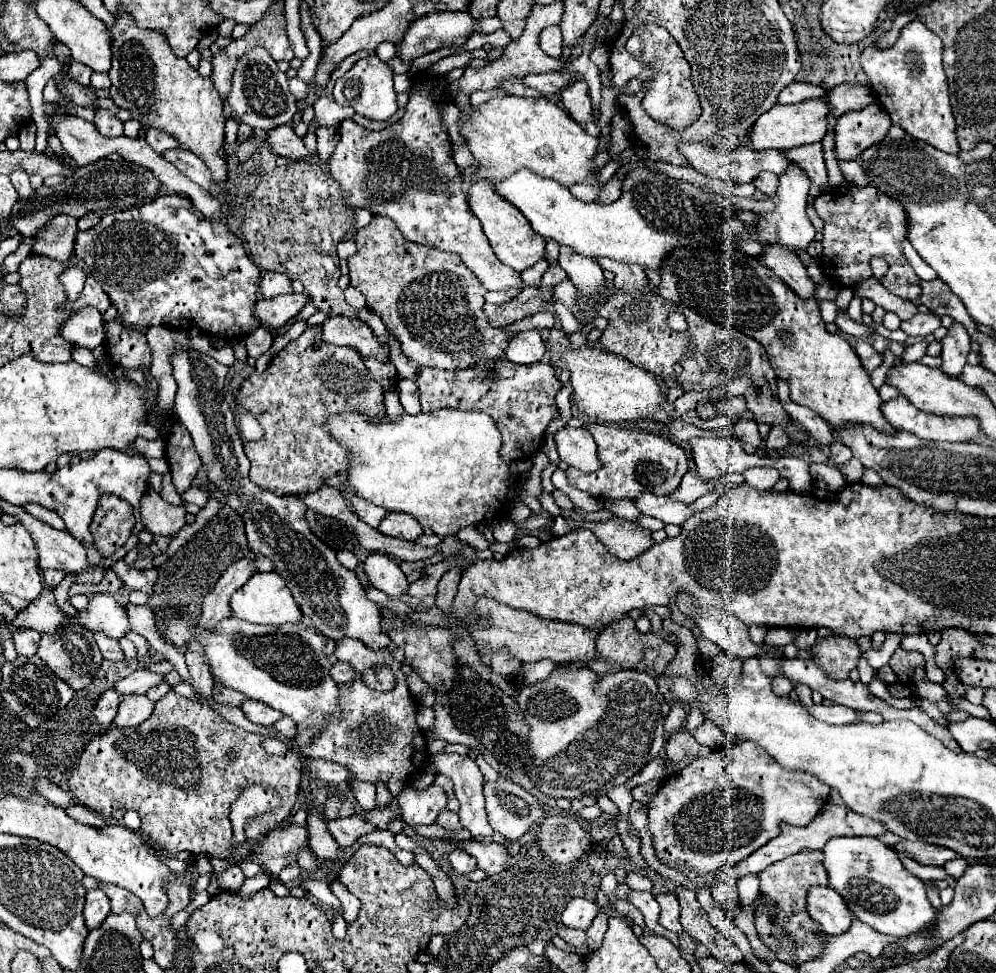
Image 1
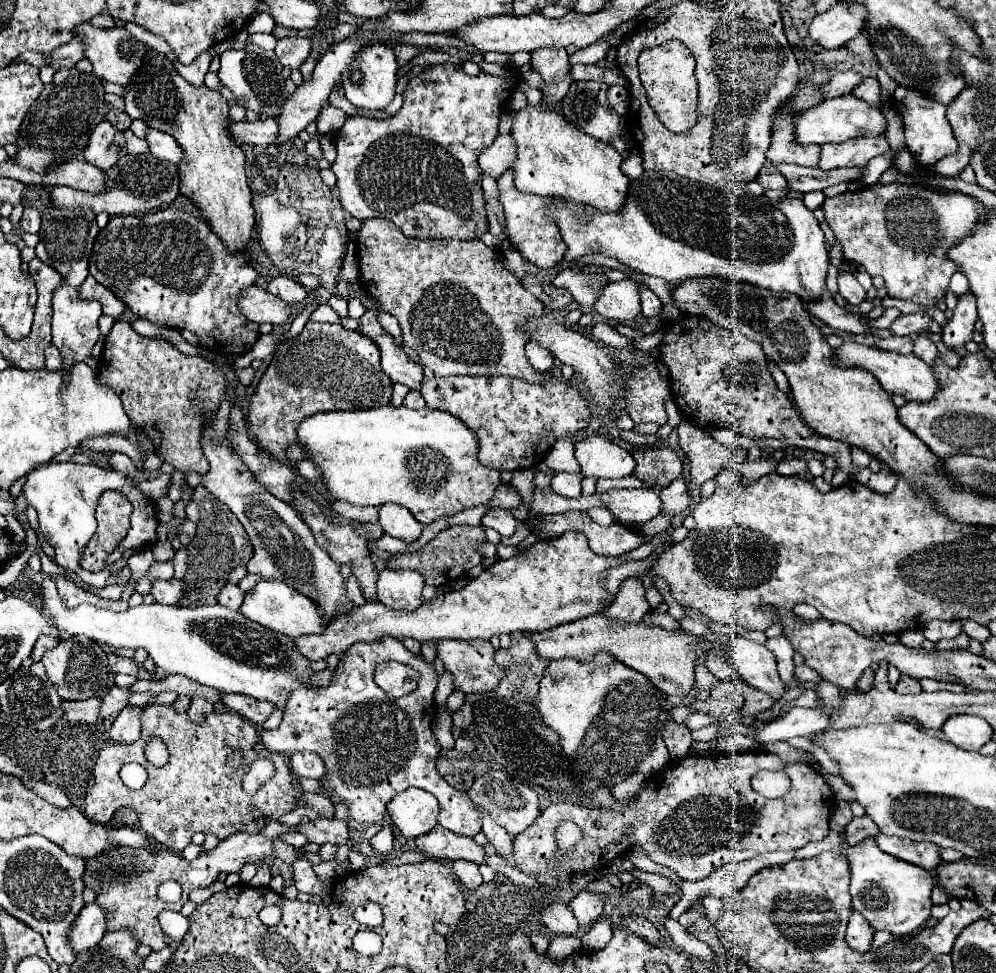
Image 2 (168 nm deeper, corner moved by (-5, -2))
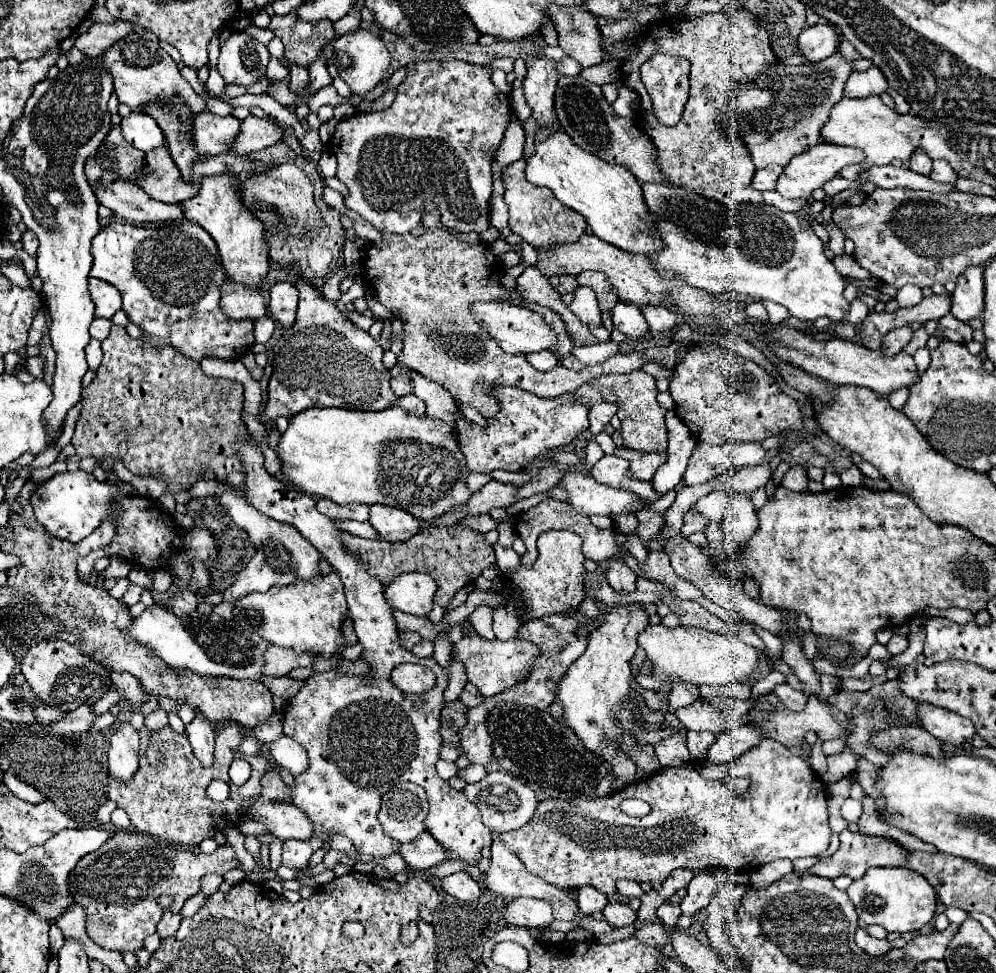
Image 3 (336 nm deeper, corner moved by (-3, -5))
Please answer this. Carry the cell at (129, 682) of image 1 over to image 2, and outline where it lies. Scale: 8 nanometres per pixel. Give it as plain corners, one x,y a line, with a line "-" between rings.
113,686
107,696
103,698
103,704
101,704
101,718
109,718
109,716
115,716
119,714
127,704
129,704
129,696
131,696
131,688
127,686

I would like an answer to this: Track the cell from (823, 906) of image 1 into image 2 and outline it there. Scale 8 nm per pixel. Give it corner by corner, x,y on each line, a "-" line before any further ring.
851,910
847,934
845,934
845,940
851,946
851,950
865,954
873,940
873,932
875,930
869,926
869,922
865,922
865,918
861,918
861,914
857,914
857,910

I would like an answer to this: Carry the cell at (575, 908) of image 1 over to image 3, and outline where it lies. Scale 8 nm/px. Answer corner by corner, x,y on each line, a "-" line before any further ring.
585,885
585,887
581,887
581,889
577,891
577,901
579,901
579,911
581,911
583,915
591,915
591,913
601,911
601,909
605,907
607,895
603,895
601,891
597,891
595,887

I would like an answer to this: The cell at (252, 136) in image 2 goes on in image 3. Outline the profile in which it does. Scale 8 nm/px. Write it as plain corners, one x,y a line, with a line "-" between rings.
211,111
195,115
195,151
203,155
227,153
239,133
239,119
219,117

